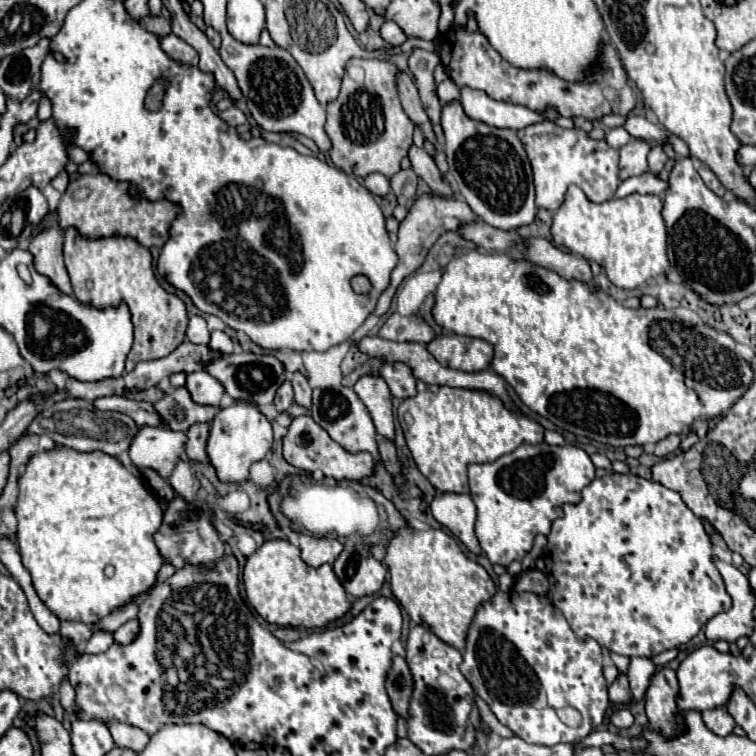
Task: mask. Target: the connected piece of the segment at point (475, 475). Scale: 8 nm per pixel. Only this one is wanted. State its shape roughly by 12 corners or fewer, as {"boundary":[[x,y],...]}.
{"boundary":[[575,445],[469,465],[475,535],[521,561],[595,479]]}

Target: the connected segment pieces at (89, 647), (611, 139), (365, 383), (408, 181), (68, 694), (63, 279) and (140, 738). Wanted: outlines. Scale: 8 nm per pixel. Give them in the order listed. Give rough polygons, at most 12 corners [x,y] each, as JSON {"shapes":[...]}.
{"shapes":[[[93,631],[85,653],[103,653],[111,647],[111,631]],[[623,127],[609,129],[605,141],[619,149],[631,141]],[[363,375],[353,389],[377,433],[395,437],[391,393],[381,375]],[[411,169],[391,177],[397,197],[393,215],[399,221],[407,215],[407,201],[413,199],[419,177]],[[69,681],[61,685],[61,705],[65,713],[73,715],[75,691]],[[63,229],[35,233],[29,251],[35,269],[71,293],[63,265]],[[107,723],[115,745],[139,753],[149,735],[127,723]]]}

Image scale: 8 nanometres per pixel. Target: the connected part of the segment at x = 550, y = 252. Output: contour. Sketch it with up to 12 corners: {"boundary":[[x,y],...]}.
{"boundary":[[529,239],[525,259],[563,279],[595,283],[587,259],[547,239]]}

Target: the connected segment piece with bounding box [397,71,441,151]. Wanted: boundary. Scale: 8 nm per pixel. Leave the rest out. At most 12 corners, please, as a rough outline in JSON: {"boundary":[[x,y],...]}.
{"boundary":[[405,71],[397,73],[401,105],[415,125],[421,125],[437,151],[427,113],[419,101],[417,87]]}

